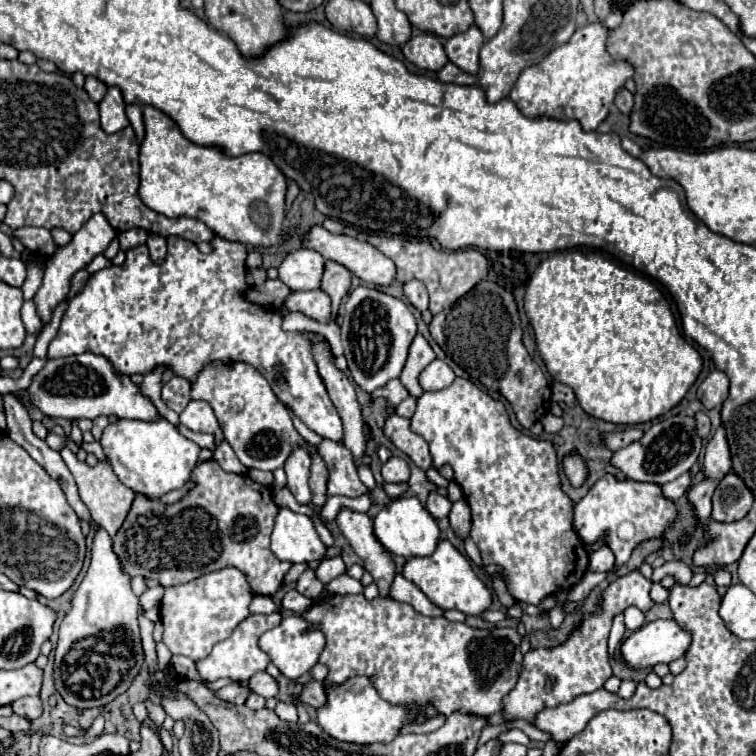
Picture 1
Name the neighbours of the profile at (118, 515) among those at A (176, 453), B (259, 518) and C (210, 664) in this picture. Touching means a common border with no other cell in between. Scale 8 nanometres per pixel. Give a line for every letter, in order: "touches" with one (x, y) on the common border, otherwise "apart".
A: touches (119, 477)
B: touches (125, 516)
C: apart

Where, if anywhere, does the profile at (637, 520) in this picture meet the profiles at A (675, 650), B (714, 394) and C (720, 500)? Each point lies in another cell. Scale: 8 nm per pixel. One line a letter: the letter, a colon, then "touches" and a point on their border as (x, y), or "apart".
A: apart
B: apart
C: apart

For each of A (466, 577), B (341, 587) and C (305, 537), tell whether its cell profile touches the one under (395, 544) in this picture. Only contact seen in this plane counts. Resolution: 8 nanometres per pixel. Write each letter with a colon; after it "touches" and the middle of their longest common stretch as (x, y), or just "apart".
A: touches (426, 555)
B: apart
C: apart

